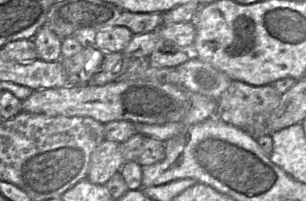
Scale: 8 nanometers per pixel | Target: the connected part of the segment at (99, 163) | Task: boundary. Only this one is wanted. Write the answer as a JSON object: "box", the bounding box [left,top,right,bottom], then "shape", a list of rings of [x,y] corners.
{"box":[86,140,125,185],"shape":[[[104,140],[91,154],[86,179],[93,184],[105,185],[118,173],[125,163],[120,145],[115,141]]]}

